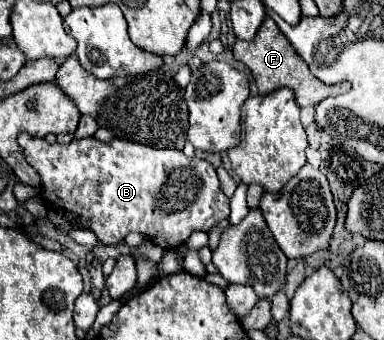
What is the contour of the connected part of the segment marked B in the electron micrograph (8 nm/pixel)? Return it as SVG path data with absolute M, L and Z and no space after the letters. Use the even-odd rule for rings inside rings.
M26 133L18 137L24 149L26 161L42 177L40 189L46 203L54 209L70 211L80 217L82 223L88 221L90 229L104 245L118 245L132 231L146 235L150 241L170 251L186 243L196 231L208 233L222 219L230 215L230 199L224 195L220 179L212 163L202 159L190 159L176 149L156 149L142 143L128 143L124 139L112 139L110 143L100 143L94 137L72 141L68 145L48 143L46 139L34 139Z

